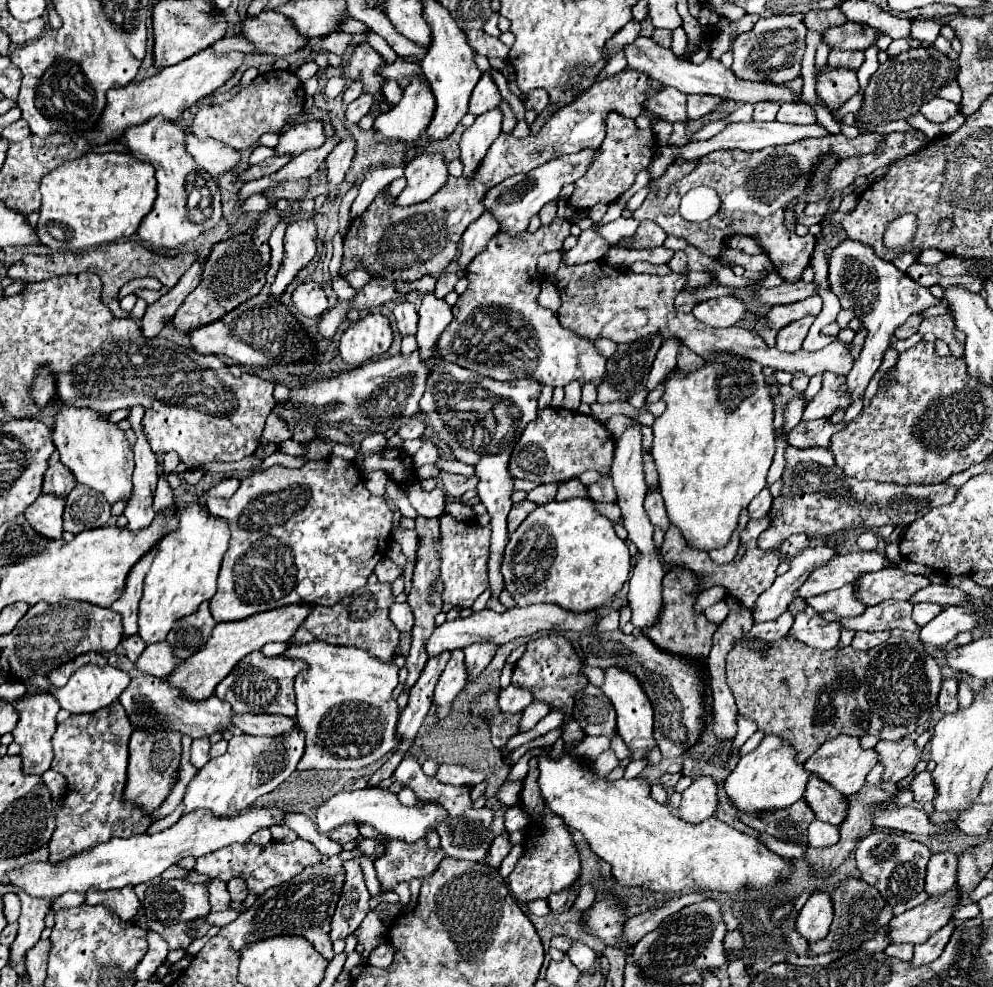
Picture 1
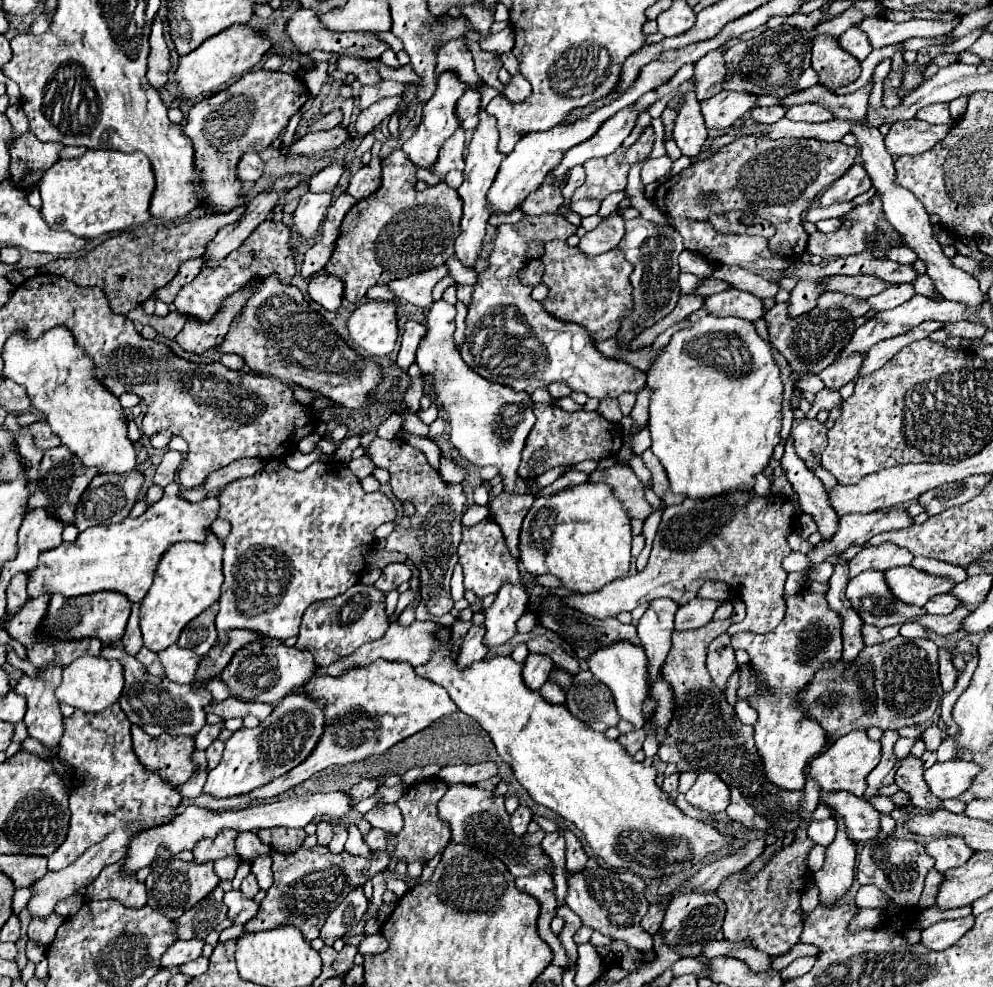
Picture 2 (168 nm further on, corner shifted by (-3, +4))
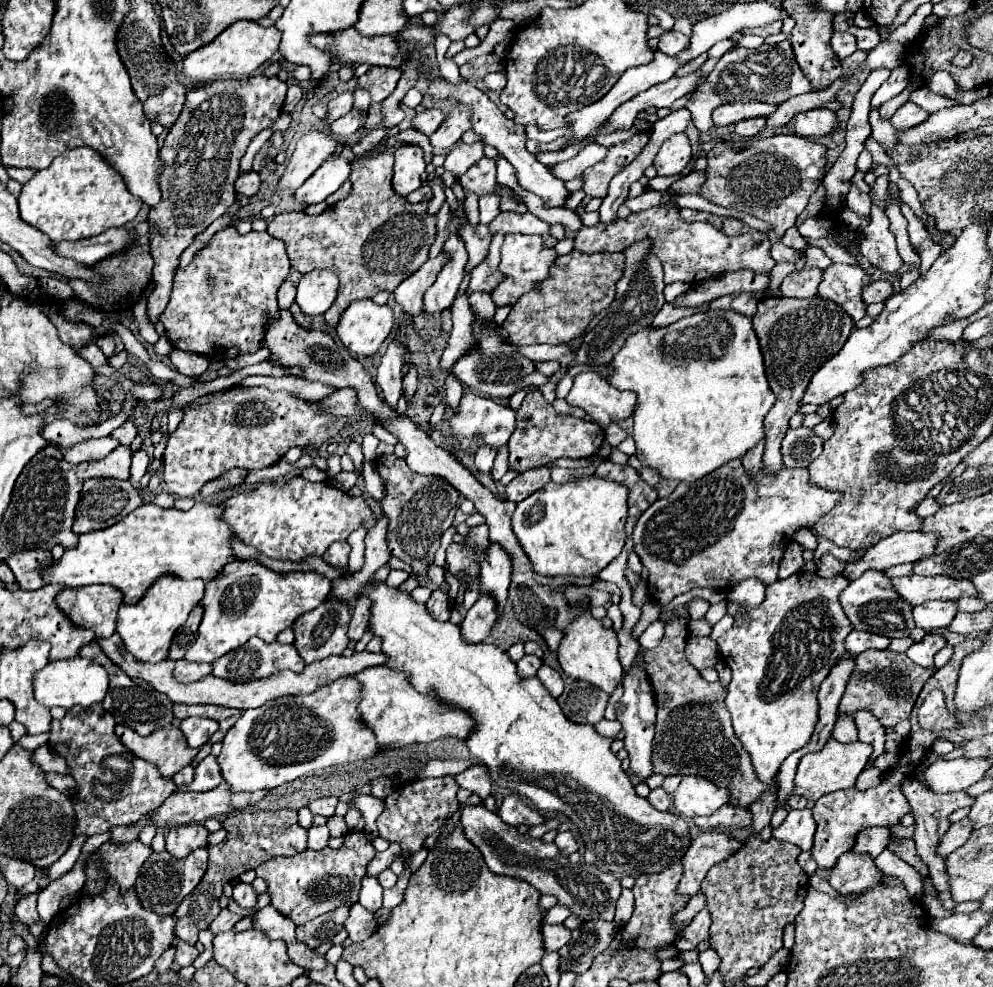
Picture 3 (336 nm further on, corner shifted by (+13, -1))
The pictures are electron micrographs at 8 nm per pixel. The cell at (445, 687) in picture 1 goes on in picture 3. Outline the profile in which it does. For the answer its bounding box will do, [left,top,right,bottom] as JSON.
[462,595,496,641]

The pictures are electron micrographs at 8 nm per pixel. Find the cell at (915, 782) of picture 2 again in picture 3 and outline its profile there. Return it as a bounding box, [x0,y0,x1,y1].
[904,779,974,895]

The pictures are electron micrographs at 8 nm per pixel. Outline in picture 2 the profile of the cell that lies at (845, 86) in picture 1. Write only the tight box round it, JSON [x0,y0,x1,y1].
[812,36,860,90]

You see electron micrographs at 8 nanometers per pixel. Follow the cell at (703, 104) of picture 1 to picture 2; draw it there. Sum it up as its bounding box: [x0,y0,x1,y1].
[702,90,756,128]

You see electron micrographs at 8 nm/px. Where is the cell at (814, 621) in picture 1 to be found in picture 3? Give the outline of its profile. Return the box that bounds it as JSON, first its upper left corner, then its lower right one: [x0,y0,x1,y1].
[718,571,854,783]

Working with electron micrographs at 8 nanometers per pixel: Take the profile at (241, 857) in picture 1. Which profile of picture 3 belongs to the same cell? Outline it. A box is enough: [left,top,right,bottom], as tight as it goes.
[166,823,208,859]

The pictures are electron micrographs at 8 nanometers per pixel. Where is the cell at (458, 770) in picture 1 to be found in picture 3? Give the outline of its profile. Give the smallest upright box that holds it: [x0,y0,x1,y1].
[456,765,492,801]

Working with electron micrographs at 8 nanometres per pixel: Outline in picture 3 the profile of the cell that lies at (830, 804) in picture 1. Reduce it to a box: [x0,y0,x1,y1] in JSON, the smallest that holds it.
[856,827,892,859]

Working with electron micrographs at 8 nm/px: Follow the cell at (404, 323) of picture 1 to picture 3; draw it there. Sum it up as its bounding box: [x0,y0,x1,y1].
[378,341,406,409]

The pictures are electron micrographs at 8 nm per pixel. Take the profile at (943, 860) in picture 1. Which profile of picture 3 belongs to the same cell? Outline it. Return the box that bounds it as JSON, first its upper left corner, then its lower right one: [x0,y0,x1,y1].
[940,817,974,857]

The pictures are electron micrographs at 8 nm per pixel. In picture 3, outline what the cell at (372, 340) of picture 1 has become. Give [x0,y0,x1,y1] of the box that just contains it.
[336,299,394,355]

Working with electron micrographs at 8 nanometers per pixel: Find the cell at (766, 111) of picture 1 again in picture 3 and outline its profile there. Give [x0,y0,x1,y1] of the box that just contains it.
[734,119,766,139]

